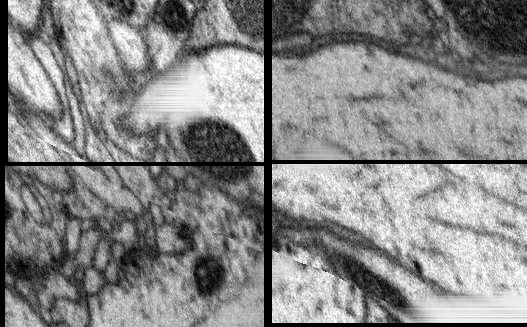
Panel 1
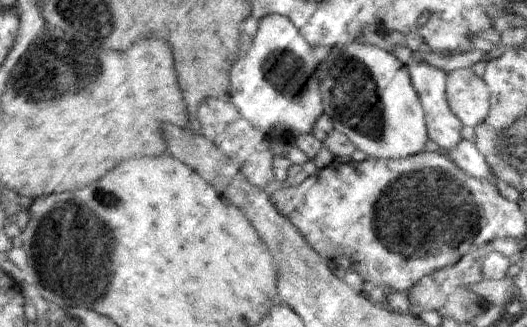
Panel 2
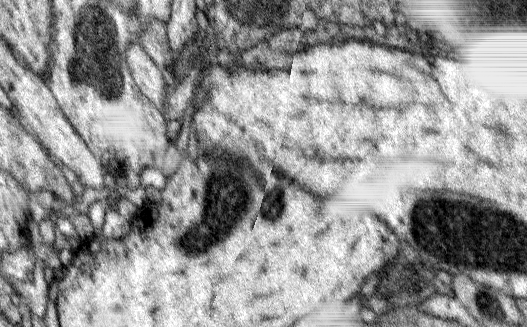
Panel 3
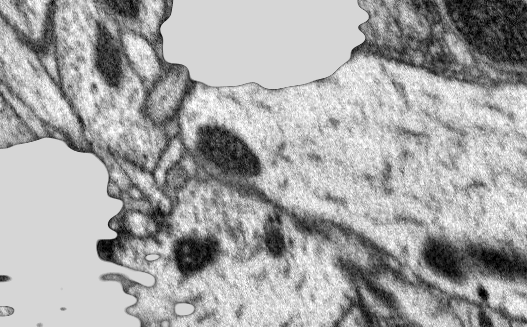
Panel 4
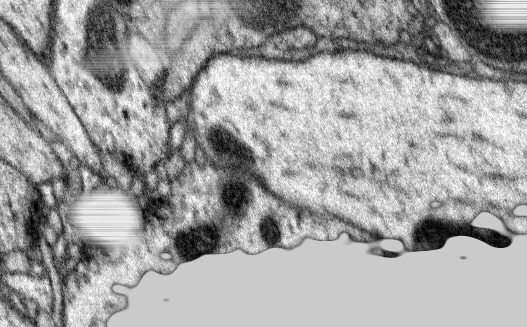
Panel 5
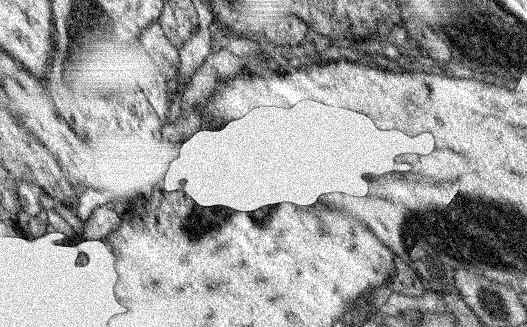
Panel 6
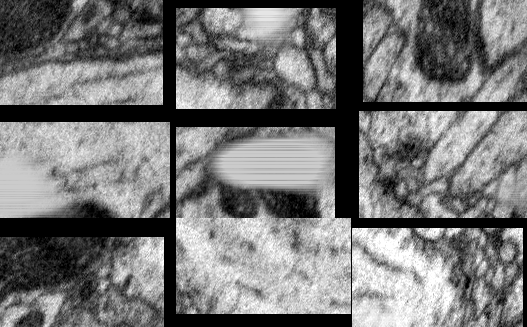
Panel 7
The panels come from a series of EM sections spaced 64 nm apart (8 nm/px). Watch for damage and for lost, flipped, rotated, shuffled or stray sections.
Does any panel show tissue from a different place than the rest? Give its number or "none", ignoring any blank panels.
2

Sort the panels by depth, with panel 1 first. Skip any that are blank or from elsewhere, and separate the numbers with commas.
1, 4, 5, 3, 6, 7

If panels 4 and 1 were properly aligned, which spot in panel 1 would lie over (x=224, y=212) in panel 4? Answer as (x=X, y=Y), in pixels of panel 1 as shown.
(x=215, y=207)

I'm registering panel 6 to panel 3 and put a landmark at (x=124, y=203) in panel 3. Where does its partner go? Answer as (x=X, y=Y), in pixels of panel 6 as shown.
(x=121, y=202)

